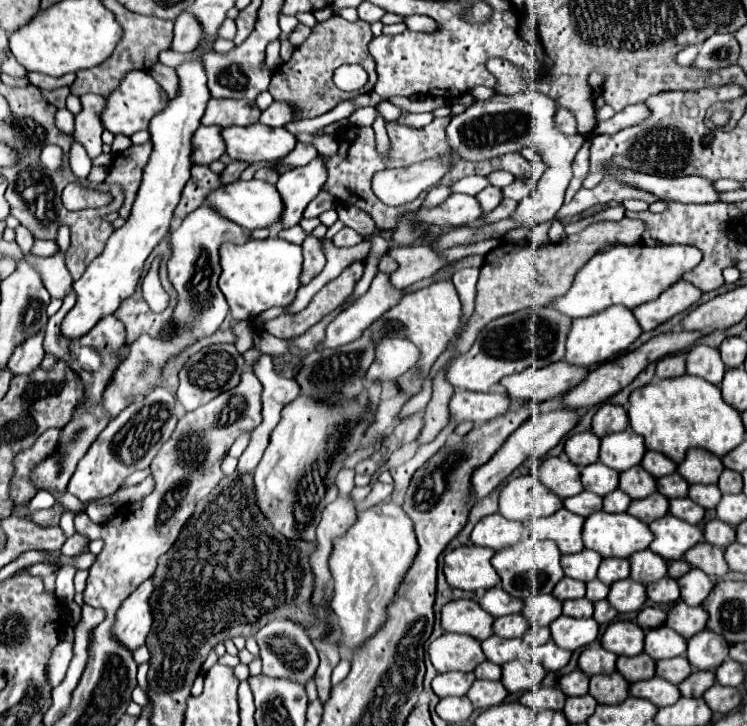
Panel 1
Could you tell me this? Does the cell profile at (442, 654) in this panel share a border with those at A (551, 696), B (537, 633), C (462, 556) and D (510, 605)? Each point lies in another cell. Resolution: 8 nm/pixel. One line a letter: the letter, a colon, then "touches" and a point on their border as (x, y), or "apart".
A: apart
B: apart
C: apart
D: apart

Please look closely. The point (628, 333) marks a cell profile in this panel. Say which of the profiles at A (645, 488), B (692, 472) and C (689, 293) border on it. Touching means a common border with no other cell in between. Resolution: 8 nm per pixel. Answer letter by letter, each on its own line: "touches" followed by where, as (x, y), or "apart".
A: apart
B: apart
C: touches (637, 320)

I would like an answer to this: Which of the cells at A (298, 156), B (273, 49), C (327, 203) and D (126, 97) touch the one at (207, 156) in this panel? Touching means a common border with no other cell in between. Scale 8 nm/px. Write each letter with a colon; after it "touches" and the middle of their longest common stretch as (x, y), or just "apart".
A: apart
B: apart
C: apart
D: apart

